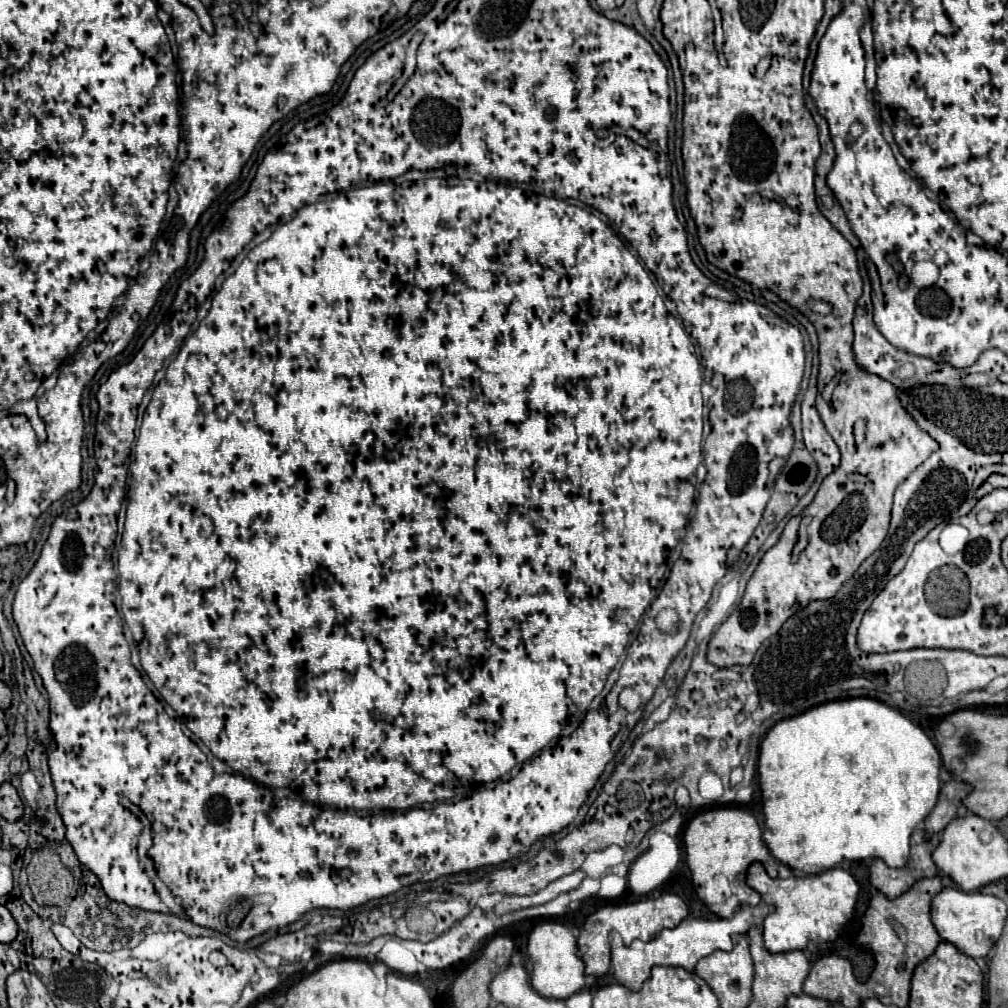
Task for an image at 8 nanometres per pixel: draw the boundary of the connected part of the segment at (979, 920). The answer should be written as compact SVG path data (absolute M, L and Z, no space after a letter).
M944 888L932 900L932 920L942 940L954 944L970 958L984 958L1002 934L1006 922L1006 904L996 896L986 896L982 892Z

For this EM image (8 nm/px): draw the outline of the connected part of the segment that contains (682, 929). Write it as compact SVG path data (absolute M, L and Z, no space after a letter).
M760 902L758 906L740 906L732 918L718 918L718 920L702 920L702 918L688 920L686 918L676 928L662 930L654 940L643 942L636 939L631 946L624 946L618 932L612 932L610 934L610 973L614 974L614 978L620 984L624 984L626 988L638 990L638 988L642 988L642 982L650 976L652 966L680 966L680 968L686 968L688 972L692 972L696 968L696 964L702 958L710 956L712 952L730 950L732 934L746 934L750 930L750 926L762 926L764 918L772 912L774 912L774 908L770 904Z

